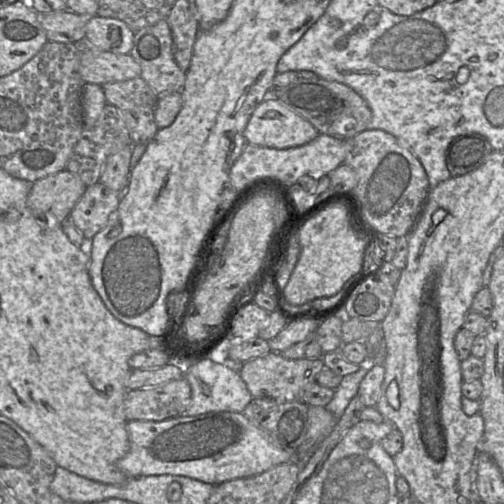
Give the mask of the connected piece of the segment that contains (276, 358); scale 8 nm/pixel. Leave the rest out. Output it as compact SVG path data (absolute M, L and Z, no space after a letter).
M270 351L264 356L244 362L239 374L253 398L270 398L277 402L291 402L300 399L301 391L308 384L316 382L316 376L323 368L322 358L287 359L281 353Z

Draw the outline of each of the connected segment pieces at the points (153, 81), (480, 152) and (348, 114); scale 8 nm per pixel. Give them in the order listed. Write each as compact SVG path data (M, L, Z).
M166 19L136 32L133 38L133 47L129 54L141 67L140 77L146 81L157 96L181 91L186 72L182 71L175 61L172 33Z
M479 133L455 136L446 150L446 165L452 177L467 174L482 165L493 148Z
M297 78L277 97L284 105L309 121L320 134L348 140L368 129L372 112L368 103L350 87L322 78Z

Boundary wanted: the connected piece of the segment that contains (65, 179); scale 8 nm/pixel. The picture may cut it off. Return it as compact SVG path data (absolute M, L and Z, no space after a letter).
M65 169L32 183L27 198L27 205L35 218L39 216L46 220L44 214L51 212L58 223L63 224L69 218L72 209L84 194L86 187L85 183L77 175Z

